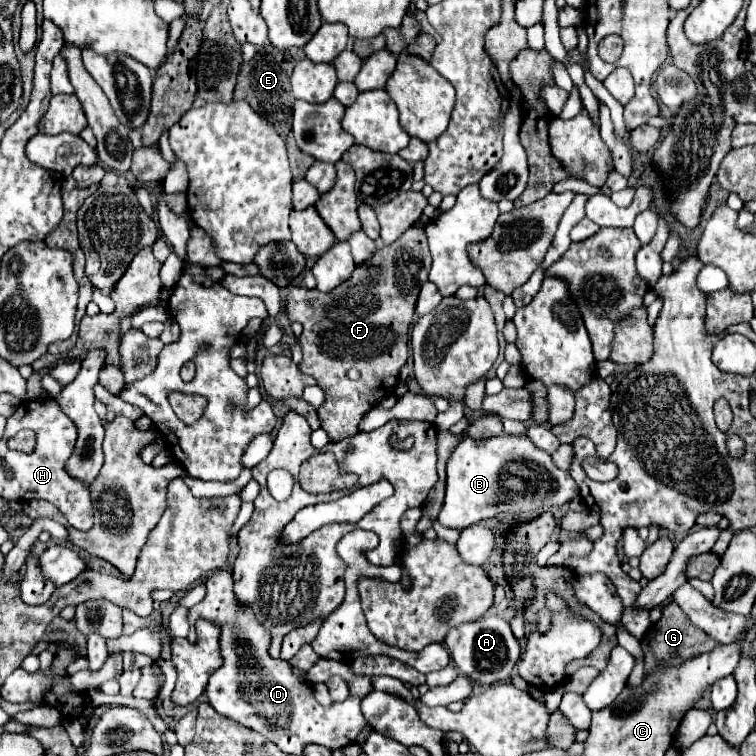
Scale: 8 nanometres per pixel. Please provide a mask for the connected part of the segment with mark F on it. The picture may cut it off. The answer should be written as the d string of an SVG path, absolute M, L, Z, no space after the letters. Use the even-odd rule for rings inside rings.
M411 226L391 246L377 250L377 254L369 262L365 262L365 266L357 266L351 280L337 286L337 290L329 294L321 294L317 288L307 290L295 286L289 290L285 312L289 320L297 320L303 324L303 334L299 336L299 342L303 346L303 362L299 364L299 370L307 376L313 376L317 384L325 390L325 404L319 408L319 420L321 420L321 428L327 432L331 442L355 436L359 432L359 422L369 412L369 408L377 406L399 384L399 370L409 356L407 332L415 316L419 290L429 274L429 262L431 262L431 254L429 254L425 230ZM349 368L359 370L361 376L357 382L347 378Z

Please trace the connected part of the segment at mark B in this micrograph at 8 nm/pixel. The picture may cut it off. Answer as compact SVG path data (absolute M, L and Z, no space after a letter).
M499 434L485 440L463 438L447 462L447 494L439 522L449 528L467 528L481 520L513 514L531 520L551 506L563 506L579 494L569 474L555 466L549 454L537 448L527 434Z

